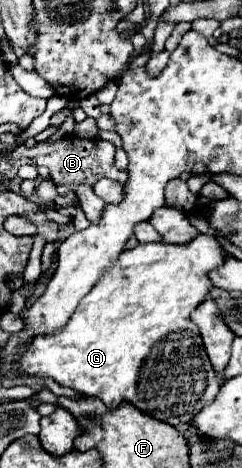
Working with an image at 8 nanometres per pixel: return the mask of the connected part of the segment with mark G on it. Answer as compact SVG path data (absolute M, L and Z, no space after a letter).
M204 234L194 238L190 246L158 242L138 244L134 250L122 252L114 266L98 278L92 294L80 302L64 330L40 334L26 346L18 362L18 372L36 378L52 378L60 386L68 386L82 396L100 398L108 408L132 402L140 412L170 426L188 424L220 390L220 378L208 360L198 326L190 320L190 312L214 288L206 272L220 266L222 260L224 250L218 240Z

